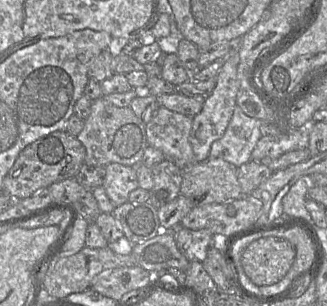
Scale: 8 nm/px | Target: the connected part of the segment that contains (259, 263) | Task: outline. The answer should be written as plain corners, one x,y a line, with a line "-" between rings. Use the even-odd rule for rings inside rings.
260,238
243,252
241,264
246,276
258,287
279,282
295,262
295,247
282,238

